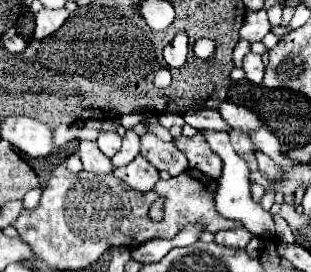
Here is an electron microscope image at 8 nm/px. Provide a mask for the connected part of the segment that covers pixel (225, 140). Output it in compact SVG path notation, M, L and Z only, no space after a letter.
M201 129L199 131L203 135L203 139L211 145L211 149L223 159L223 175L219 177L219 189L217 189L217 195L215 195L215 203L217 203L217 211L219 215L227 217L227 219L235 219L235 221L241 221L253 235L257 237L271 237L275 233L275 223L273 223L273 217L269 211L265 211L259 203L255 203L251 199L251 193L249 193L249 167L247 163L235 153L235 149L231 147L231 141L229 141L229 133L225 131L211 131L211 129Z

